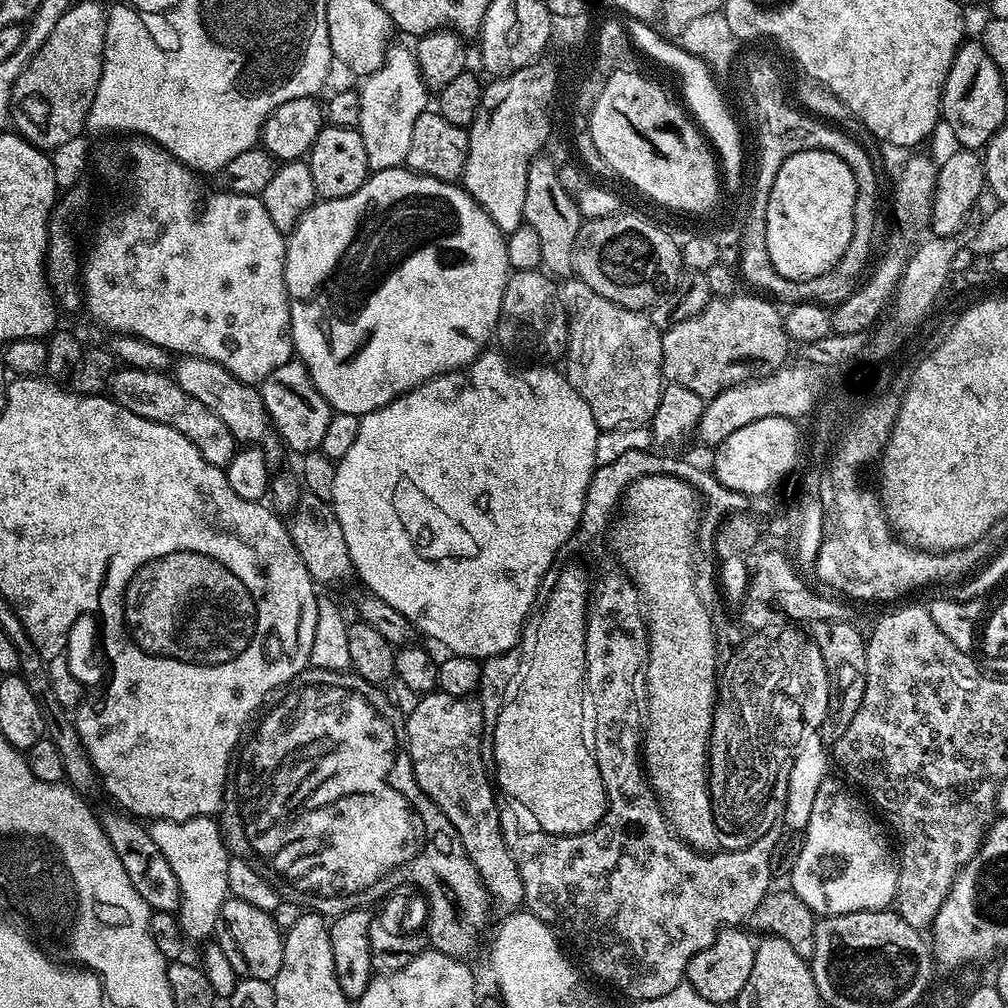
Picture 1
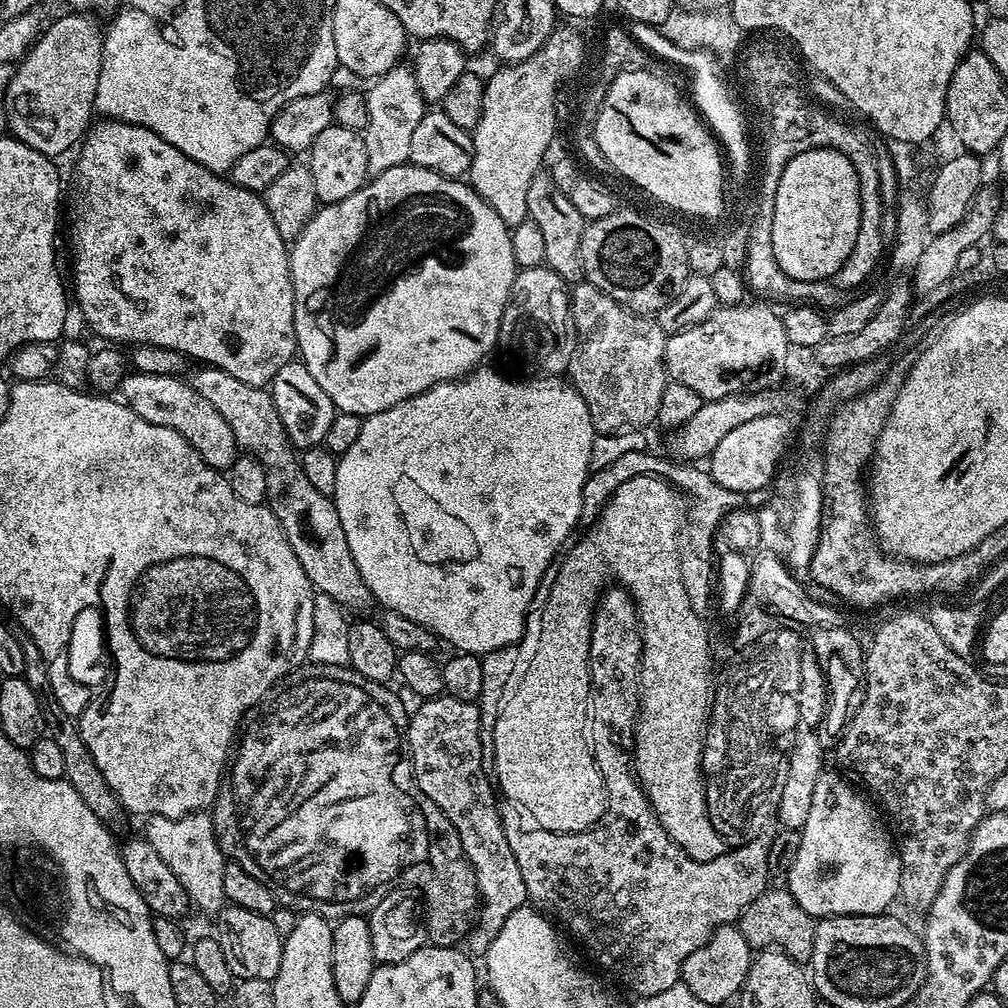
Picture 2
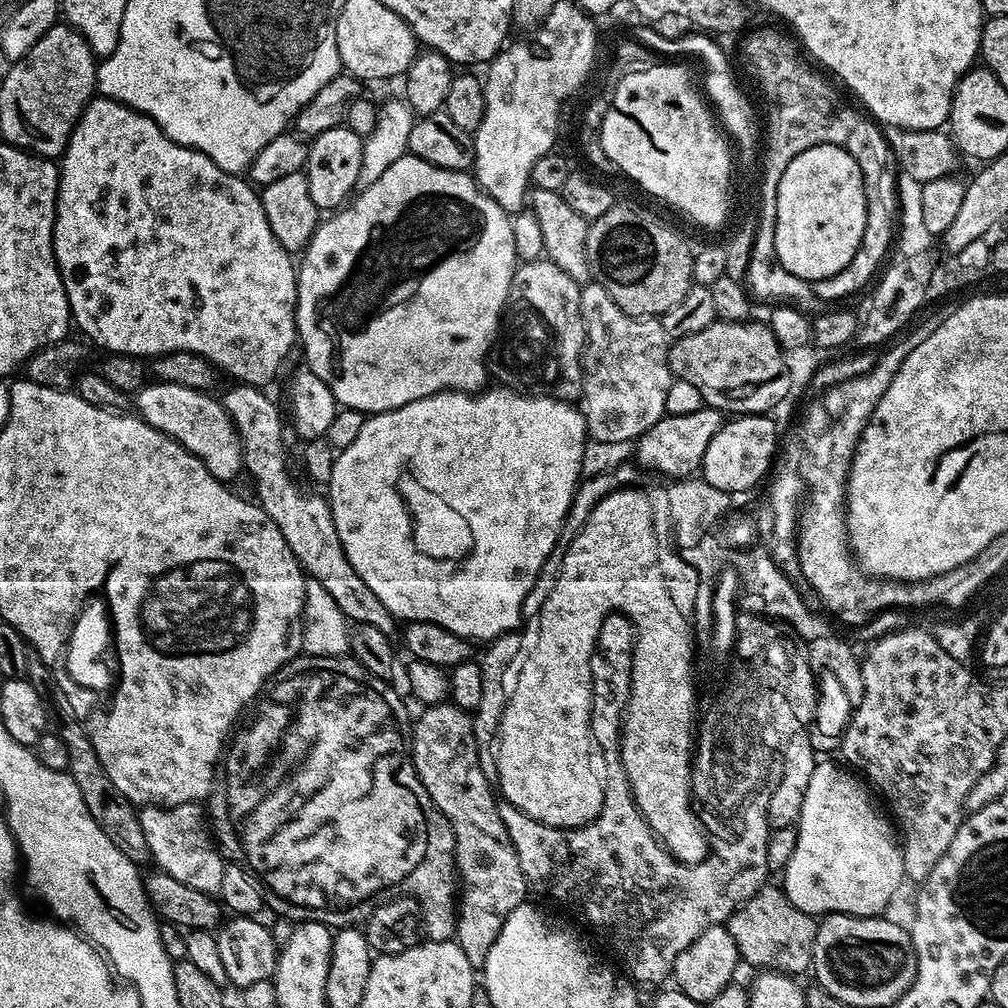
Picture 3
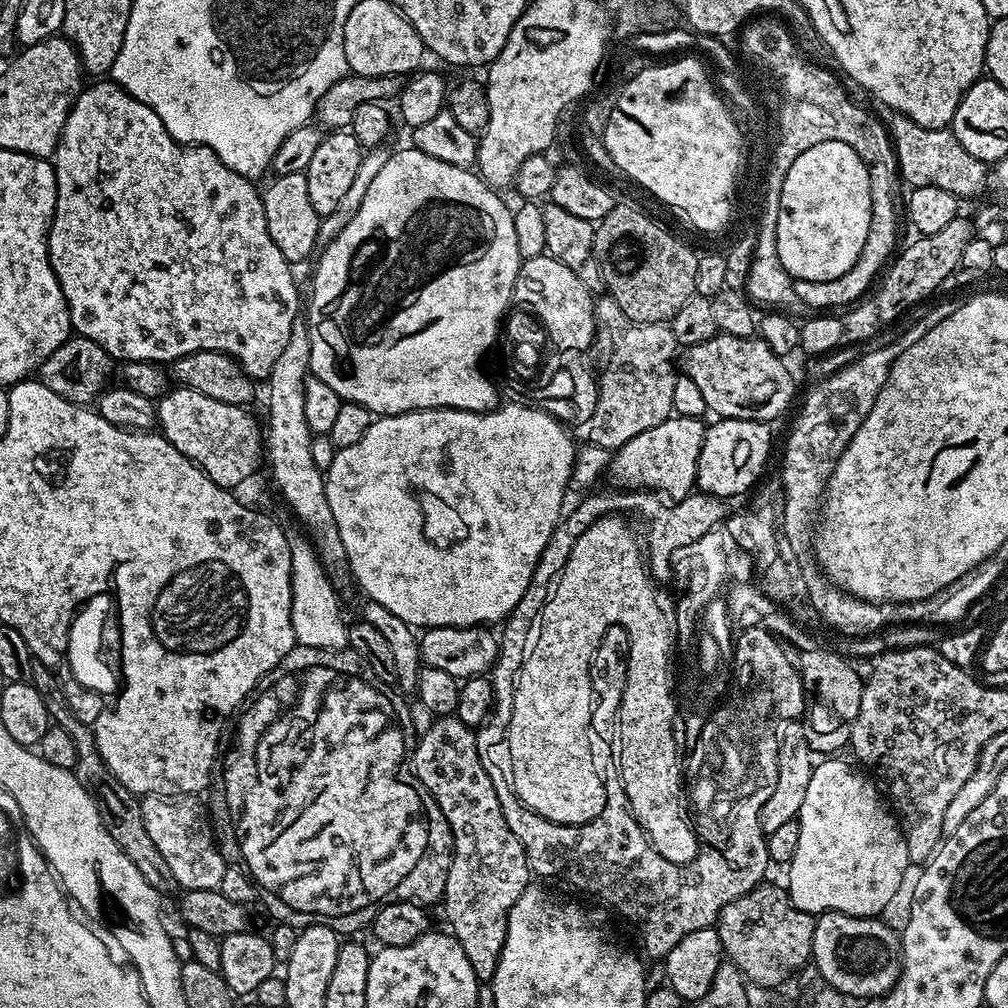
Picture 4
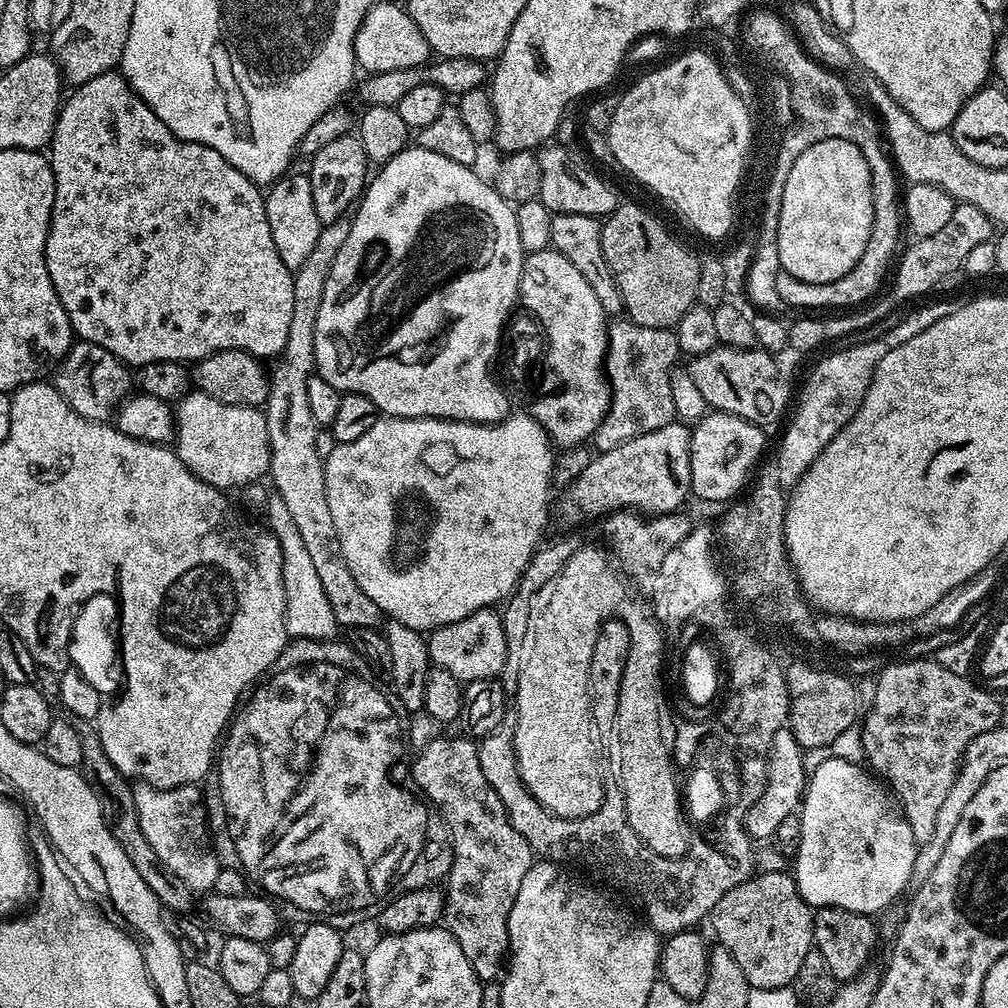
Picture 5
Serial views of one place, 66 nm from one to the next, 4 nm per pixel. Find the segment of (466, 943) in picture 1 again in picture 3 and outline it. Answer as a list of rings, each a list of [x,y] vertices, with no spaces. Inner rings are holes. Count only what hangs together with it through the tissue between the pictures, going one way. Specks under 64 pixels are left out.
[[[421,795],[420,805],[426,814],[426,854],[414,870],[404,879],[402,888],[407,895],[420,904],[420,918],[422,932],[428,940],[452,940],[456,935],[456,910],[458,907],[458,873],[456,870],[456,839],[454,830],[438,810],[438,806],[432,804],[432,799]]]

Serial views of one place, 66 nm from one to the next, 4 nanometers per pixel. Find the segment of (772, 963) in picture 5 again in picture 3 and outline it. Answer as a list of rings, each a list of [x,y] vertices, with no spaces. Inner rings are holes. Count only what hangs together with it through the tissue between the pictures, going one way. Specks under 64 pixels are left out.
[[[763,886],[757,890],[748,901],[741,904],[726,921],[726,927],[730,938],[734,938],[734,946],[738,946],[740,959],[745,965],[753,964],[756,970],[771,970],[785,974],[797,974],[796,972],[808,972],[812,967],[812,951],[814,950],[814,938],[816,937],[817,921],[809,913],[798,910],[794,902],[784,893],[783,887]]]

